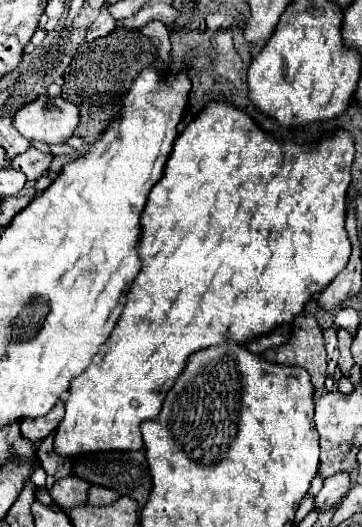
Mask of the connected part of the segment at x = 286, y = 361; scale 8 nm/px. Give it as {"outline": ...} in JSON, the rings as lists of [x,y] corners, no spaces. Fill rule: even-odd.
{"outline":[[[304,311],[294,319],[294,331],[292,331],[290,341],[286,345],[280,345],[278,349],[274,349],[274,363],[280,363],[284,367],[302,367],[310,373],[314,389],[324,387],[324,381],[326,381],[326,349],[324,349],[322,331],[320,331],[318,321],[312,313]]]}

